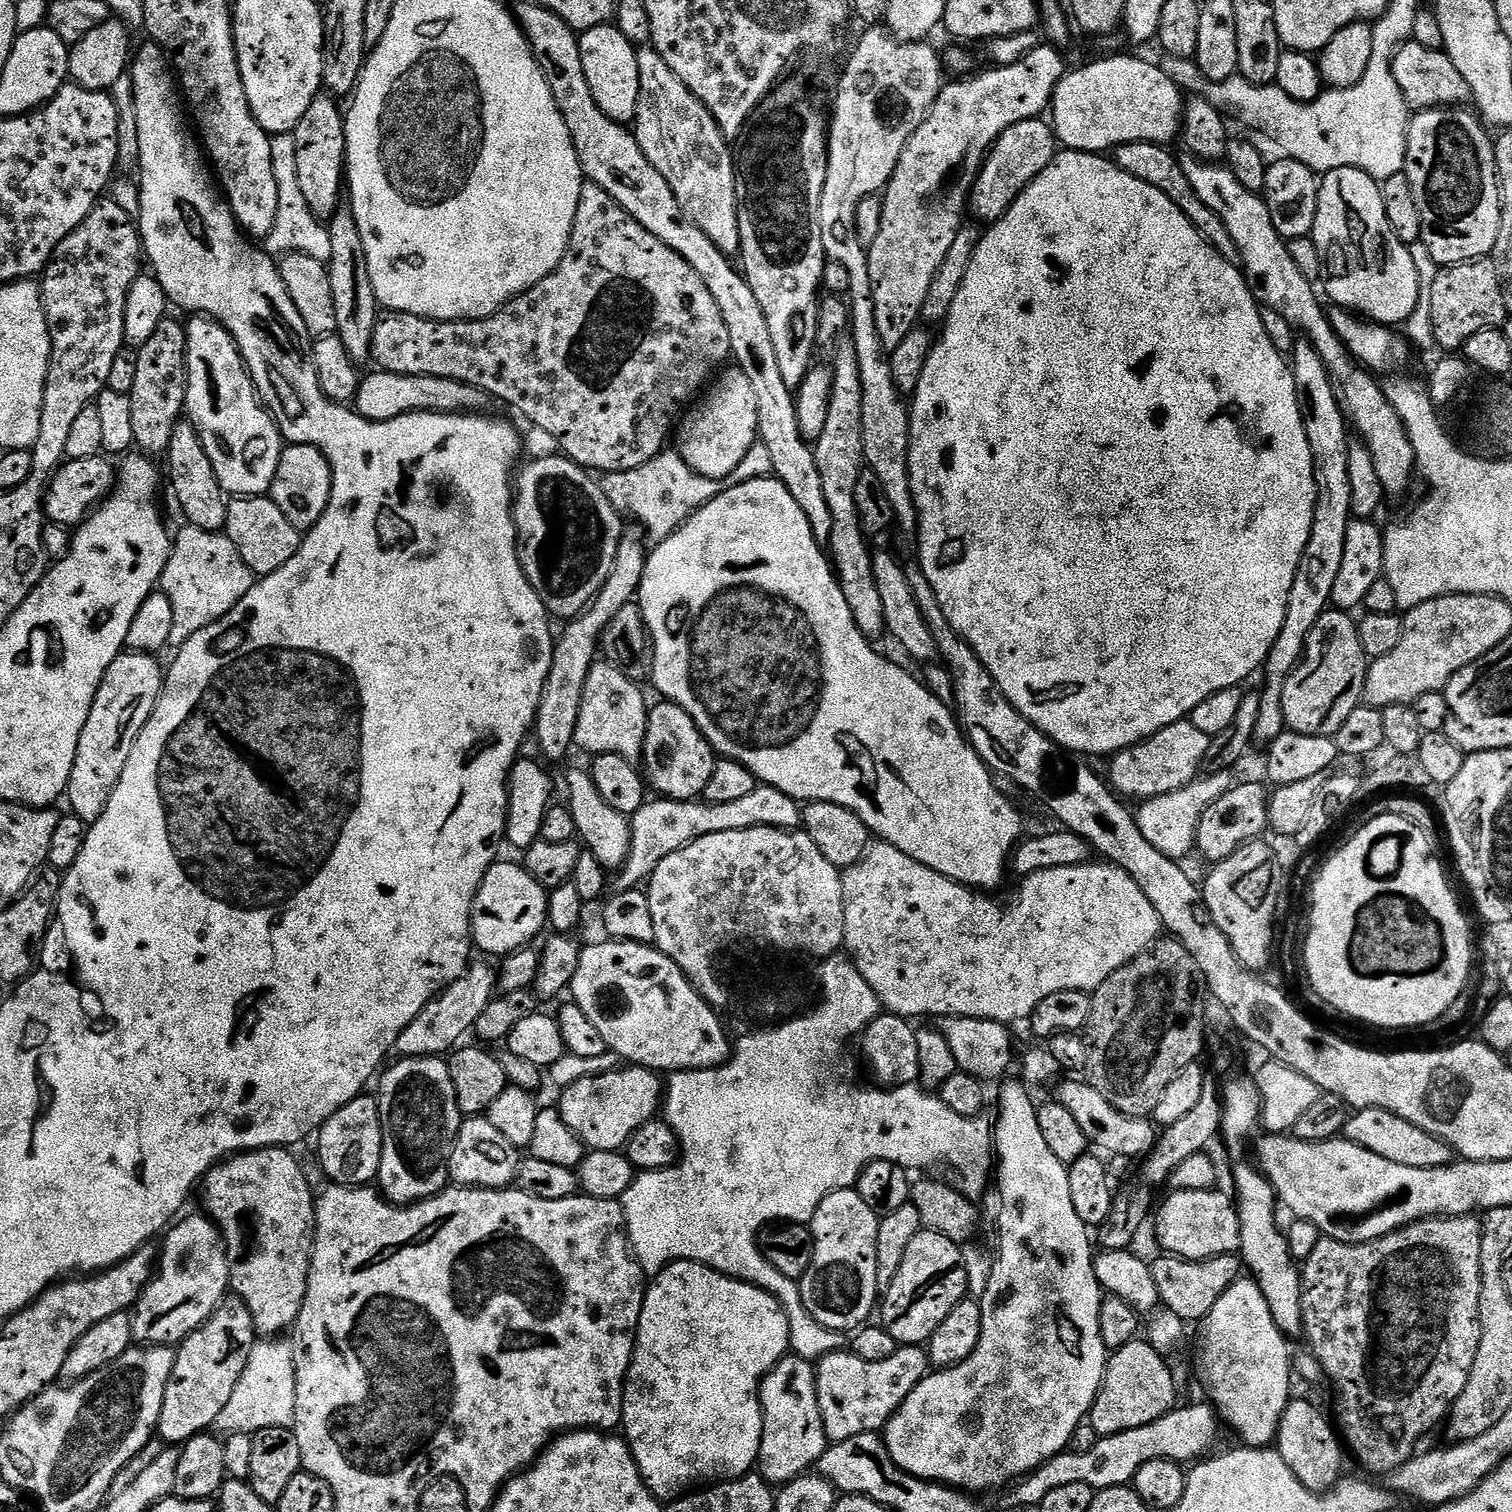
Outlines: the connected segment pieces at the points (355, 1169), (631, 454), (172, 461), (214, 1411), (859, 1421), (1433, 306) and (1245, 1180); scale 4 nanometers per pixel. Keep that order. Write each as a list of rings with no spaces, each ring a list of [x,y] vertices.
[[[361,1094],[346,1102],[346,1106],[335,1112],[319,1130],[320,1168],[329,1176],[332,1184],[358,1188],[371,1185],[380,1175],[382,1162],[380,1106],[375,1095],[368,1095]]]
[[[585,182],[580,187],[580,201],[570,234],[568,252],[560,265],[549,276],[542,278],[542,282],[538,282],[521,296],[509,300],[492,316],[481,320],[427,320],[405,312],[385,311],[376,321],[372,339],[372,360],[379,371],[407,376],[454,378],[458,382],[474,386],[488,393],[493,401],[501,400],[514,411],[521,412],[534,427],[541,428],[550,439],[556,440],[560,447],[557,449],[569,460],[585,470],[598,472],[596,474],[634,470],[665,451],[667,444],[664,443],[667,440],[669,443],[686,409],[701,395],[705,385],[729,363],[731,354],[730,333],[726,330],[726,322],[722,322],[722,310],[718,310],[710,290],[706,290],[706,282],[702,282],[702,278],[698,278],[698,274],[690,270],[690,262],[674,254],[670,246],[658,242],[658,238],[654,238],[650,230],[642,230],[642,226],[638,226],[638,222],[634,222],[634,218],[630,218],[630,214],[626,214],[626,210],[622,210],[622,206],[618,206],[618,202],[614,202],[614,198],[610,198],[610,194],[602,190],[602,186],[591,182]]]
[[[191,422],[177,423],[176,429],[172,431],[170,446],[166,453],[168,460],[168,472],[166,468],[166,480],[172,483],[172,492],[176,495],[176,504],[180,507],[180,512],[185,516],[187,523],[198,530],[210,530],[211,532],[223,532],[226,526],[226,514],[228,513],[229,497],[226,495],[224,487],[218,482],[214,474],[214,466],[210,466],[210,458],[206,458],[206,450],[198,438],[196,428]]]
[[[226,1298],[206,1323],[178,1345],[175,1349],[174,1370],[166,1386],[166,1398],[162,1402],[158,1429],[159,1439],[164,1439],[165,1445],[182,1446],[190,1438],[207,1433],[215,1425],[218,1414],[222,1414],[226,1402],[230,1402],[230,1394],[234,1394],[234,1386],[238,1386],[238,1378],[242,1378],[242,1370],[246,1370],[250,1350],[257,1342],[256,1327],[250,1310],[238,1298]]]
[[[900,1346],[897,1347],[886,1362],[866,1362],[858,1358],[851,1350],[835,1352],[829,1356],[824,1356],[815,1365],[816,1369],[816,1389],[818,1390],[818,1406],[822,1410],[822,1422],[828,1435],[829,1441],[845,1440],[846,1438],[858,1438],[858,1434],[874,1432],[883,1433],[889,1418],[906,1402],[910,1390],[918,1386],[930,1371],[930,1361],[928,1353],[920,1346]]]
[[[1491,259],[1470,260],[1467,264],[1454,264],[1444,266],[1432,280],[1432,289],[1426,292],[1426,308],[1428,304],[1428,320],[1432,323],[1432,340],[1441,348],[1441,353],[1456,354],[1463,349],[1465,342],[1474,338],[1478,330],[1490,330],[1500,328],[1506,319],[1504,303],[1500,297],[1500,283],[1495,266]]]
[[[1251,1163],[1240,1164],[1232,1172],[1236,1183],[1234,1203],[1240,1213],[1240,1246],[1238,1255],[1247,1275],[1255,1280],[1266,1298],[1266,1306],[1274,1316],[1274,1322],[1289,1338],[1302,1332],[1302,1298],[1300,1297],[1300,1273],[1297,1261],[1288,1252],[1288,1241],[1282,1228],[1276,1225],[1278,1201],[1272,1184]]]

